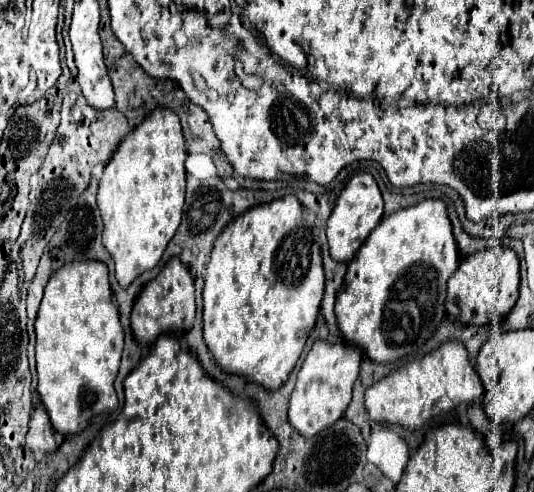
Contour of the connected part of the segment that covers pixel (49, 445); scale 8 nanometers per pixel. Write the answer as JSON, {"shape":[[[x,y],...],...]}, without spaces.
{"shape":[[[42,406],[36,408],[30,418],[30,430],[26,436],[26,444],[32,452],[46,452],[46,454],[56,452],[56,448],[58,448],[56,440],[54,440],[54,428]]]}

